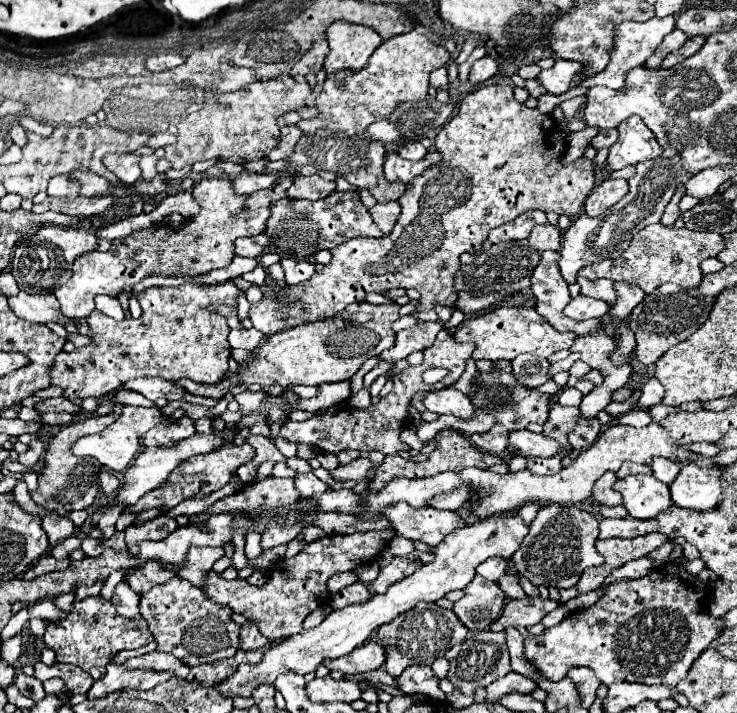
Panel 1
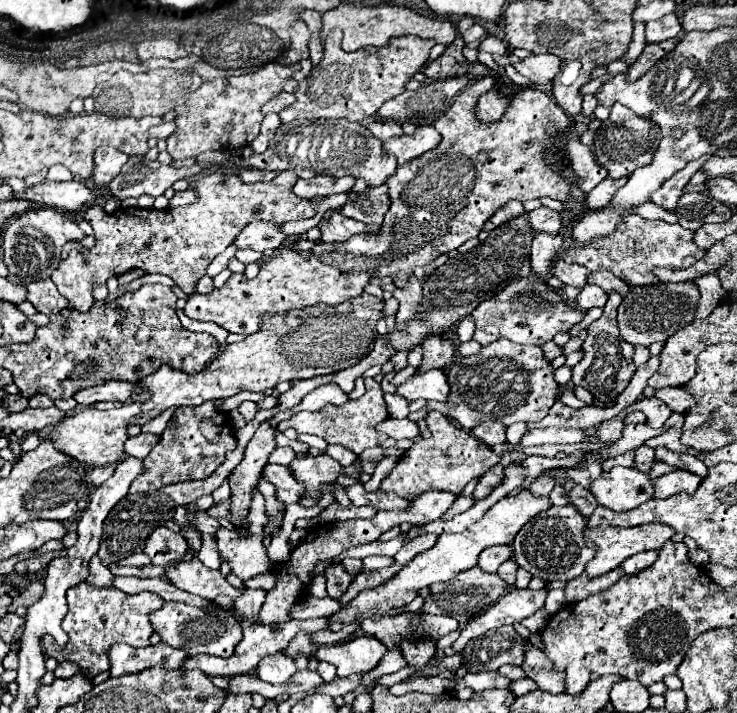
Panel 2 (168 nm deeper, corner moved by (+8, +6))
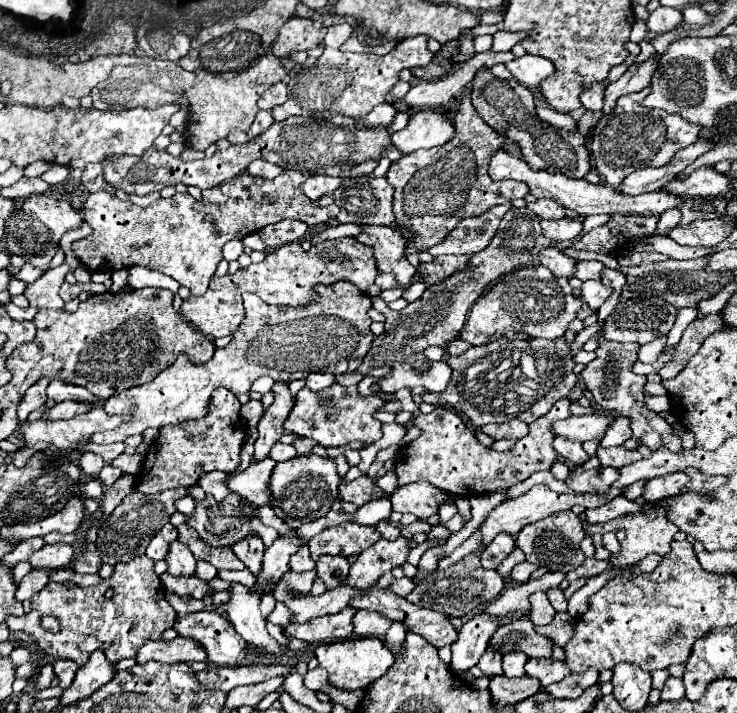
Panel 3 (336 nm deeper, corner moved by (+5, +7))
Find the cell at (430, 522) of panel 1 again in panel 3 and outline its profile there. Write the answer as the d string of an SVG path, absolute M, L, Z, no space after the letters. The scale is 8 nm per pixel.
M358 477L350 483L340 483L340 497L342 501L350 501L354 505L364 505L370 499L376 497L386 497L386 493L382 489L378 489L378 485L370 479L370 477Z

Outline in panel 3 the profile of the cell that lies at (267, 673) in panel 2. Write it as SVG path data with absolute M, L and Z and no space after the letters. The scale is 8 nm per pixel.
M232 583L228 587L230 599L228 599L228 621L234 625L234 629L260 653L270 655L274 659L282 659L284 653L276 639L270 637L266 631L266 621L260 613L260 595L252 593L248 587L240 583Z

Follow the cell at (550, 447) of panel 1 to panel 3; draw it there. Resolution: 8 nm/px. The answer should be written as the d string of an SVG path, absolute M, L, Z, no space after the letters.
M594 411L588 415L580 415L580 417L570 415L568 419L554 423L554 433L574 439L574 441L580 441L580 443L584 443L588 439L600 441L606 435L612 421L614 419L602 411Z

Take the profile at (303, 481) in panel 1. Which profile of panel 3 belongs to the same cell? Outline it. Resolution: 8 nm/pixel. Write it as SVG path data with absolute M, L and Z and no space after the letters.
M266 457L262 461L256 461L246 471L228 475L226 477L226 487L232 493L236 493L236 495L240 495L240 497L256 503L258 507L270 505L268 481L270 481L270 475L272 475L274 465L276 463L270 457Z

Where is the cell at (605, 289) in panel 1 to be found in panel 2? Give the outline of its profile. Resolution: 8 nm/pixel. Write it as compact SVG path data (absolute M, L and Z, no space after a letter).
M557 260L551 268L551 274L557 276L561 282L565 284L571 284L575 288L583 288L587 284L587 278L591 276L591 272L583 266L577 266L577 264L567 264L563 260Z

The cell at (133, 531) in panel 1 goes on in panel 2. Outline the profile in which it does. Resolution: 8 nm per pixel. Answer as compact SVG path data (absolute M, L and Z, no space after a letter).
M157 526L143 546L143 554L147 554L151 558L151 564L157 566L163 566L171 560L179 560L185 550L187 540L179 532L169 530L167 526Z

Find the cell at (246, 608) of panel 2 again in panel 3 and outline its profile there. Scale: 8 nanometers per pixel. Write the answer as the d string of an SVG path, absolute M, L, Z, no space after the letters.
M288 533L278 537L264 553L264 565L262 565L262 579L258 579L260 585L276 585L276 581L290 569L290 557L302 547L302 541L298 533Z

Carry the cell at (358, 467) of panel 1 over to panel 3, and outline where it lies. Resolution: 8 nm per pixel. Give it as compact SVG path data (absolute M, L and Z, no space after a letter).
M318 455L294 457L290 461L276 463L272 471L270 487L268 487L272 493L270 507L284 523L294 521L292 523L294 527L302 527L304 523L316 521L330 511L334 499L338 497L338 485L340 485L340 477L336 473L336 465L330 459Z

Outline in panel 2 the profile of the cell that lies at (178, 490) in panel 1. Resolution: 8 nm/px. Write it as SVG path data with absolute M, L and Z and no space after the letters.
M213 402L195 408L193 406L177 408L173 416L177 418L177 426L173 430L165 428L159 444L145 458L145 468L147 468L145 474L137 478L137 484L143 484L145 490L157 490L161 486L179 484L185 480L205 480L225 460L225 452L233 450L237 444L223 412L219 412Z

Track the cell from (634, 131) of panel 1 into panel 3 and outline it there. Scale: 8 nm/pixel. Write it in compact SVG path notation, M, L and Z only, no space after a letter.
M650 87L642 89L640 93L620 97L614 113L604 115L596 125L594 139L590 141L592 159L598 175L604 179L604 183L612 187L618 187L630 173L642 167L666 165L678 149L684 149L690 143L696 143L700 137L702 127L682 119L678 113L668 115L662 109L648 109L640 105L640 101L648 97L648 93L650 93Z

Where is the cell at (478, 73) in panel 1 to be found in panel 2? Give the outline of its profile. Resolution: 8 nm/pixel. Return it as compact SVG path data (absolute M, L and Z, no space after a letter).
M485 36L481 46L479 46L479 52L489 52L489 54L503 56L503 54L507 54L507 46L499 38L495 38L495 36Z

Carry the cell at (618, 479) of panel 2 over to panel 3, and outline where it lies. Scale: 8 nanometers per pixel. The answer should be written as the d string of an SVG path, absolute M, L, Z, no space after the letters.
M594 467L582 473L570 473L564 483L576 493L600 493L604 495L608 487L618 479L618 471L612 467Z

